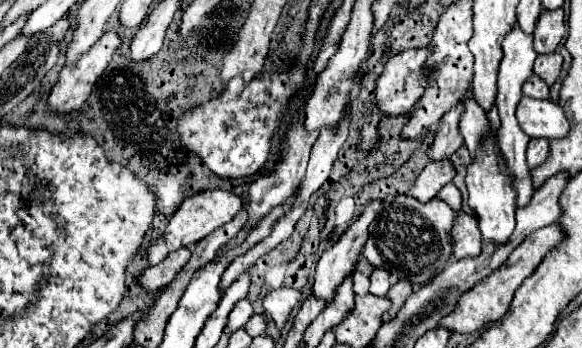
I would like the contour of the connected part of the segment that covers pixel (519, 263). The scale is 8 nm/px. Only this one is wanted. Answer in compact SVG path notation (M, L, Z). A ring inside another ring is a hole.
M552 224L552 226L546 226L546 228L540 228L538 232L530 234L510 256L508 260L504 262L502 268L498 268L492 276L488 276L486 280L478 282L470 292L466 292L466 296L462 296L462 300L458 302L458 308L454 310L454 314L446 316L440 320L440 326L448 328L448 330L456 330L456 332L476 332L480 328L486 328L486 324L492 324L496 322L502 314L508 312L510 308L510 302L512 302L512 296L514 296L514 290L522 284L524 278L528 278L534 268L544 260L544 256L556 248L558 244L562 244L562 240L566 240L566 232L560 224Z

